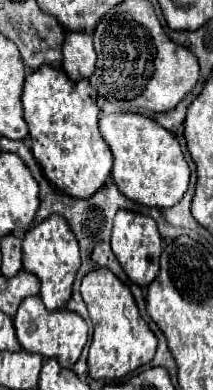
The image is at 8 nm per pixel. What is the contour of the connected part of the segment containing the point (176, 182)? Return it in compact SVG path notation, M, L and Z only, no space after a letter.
M116 113L100 117L100 131L114 155L112 179L128 199L158 209L168 209L182 199L190 183L190 169L168 129L138 113Z

